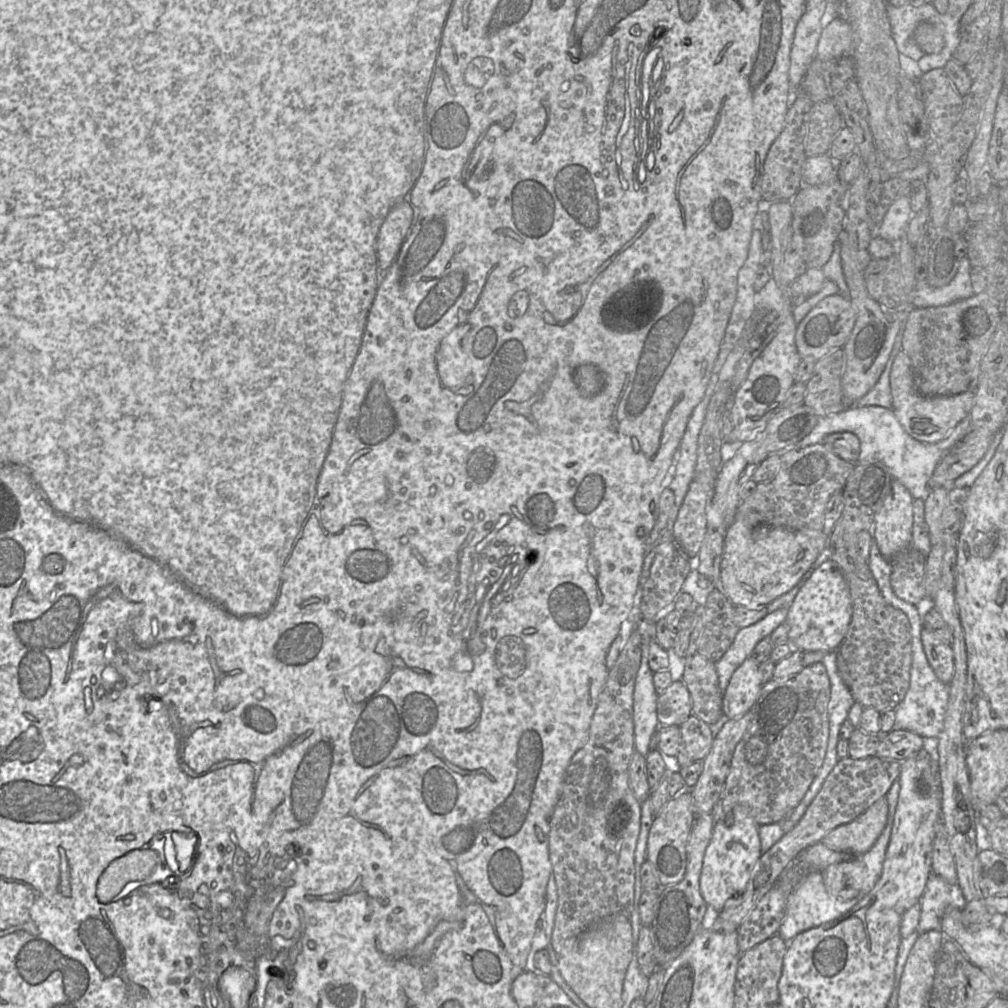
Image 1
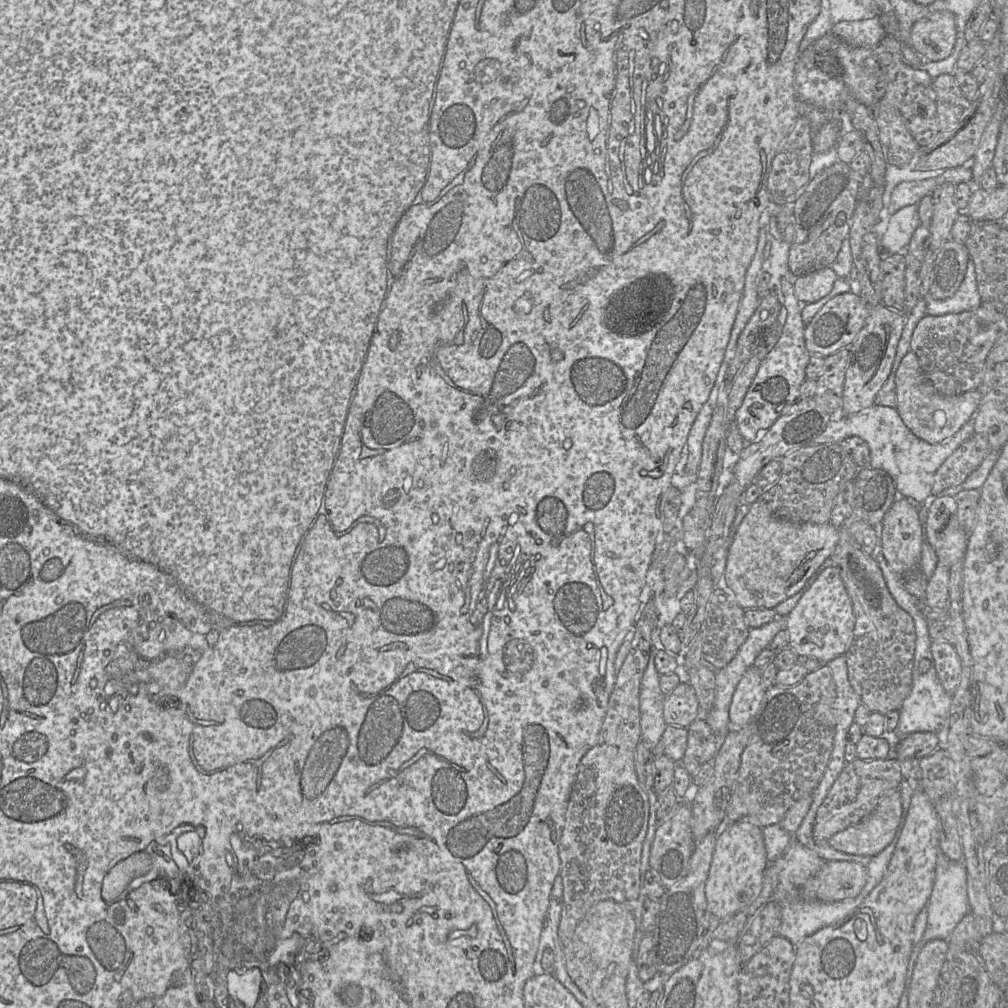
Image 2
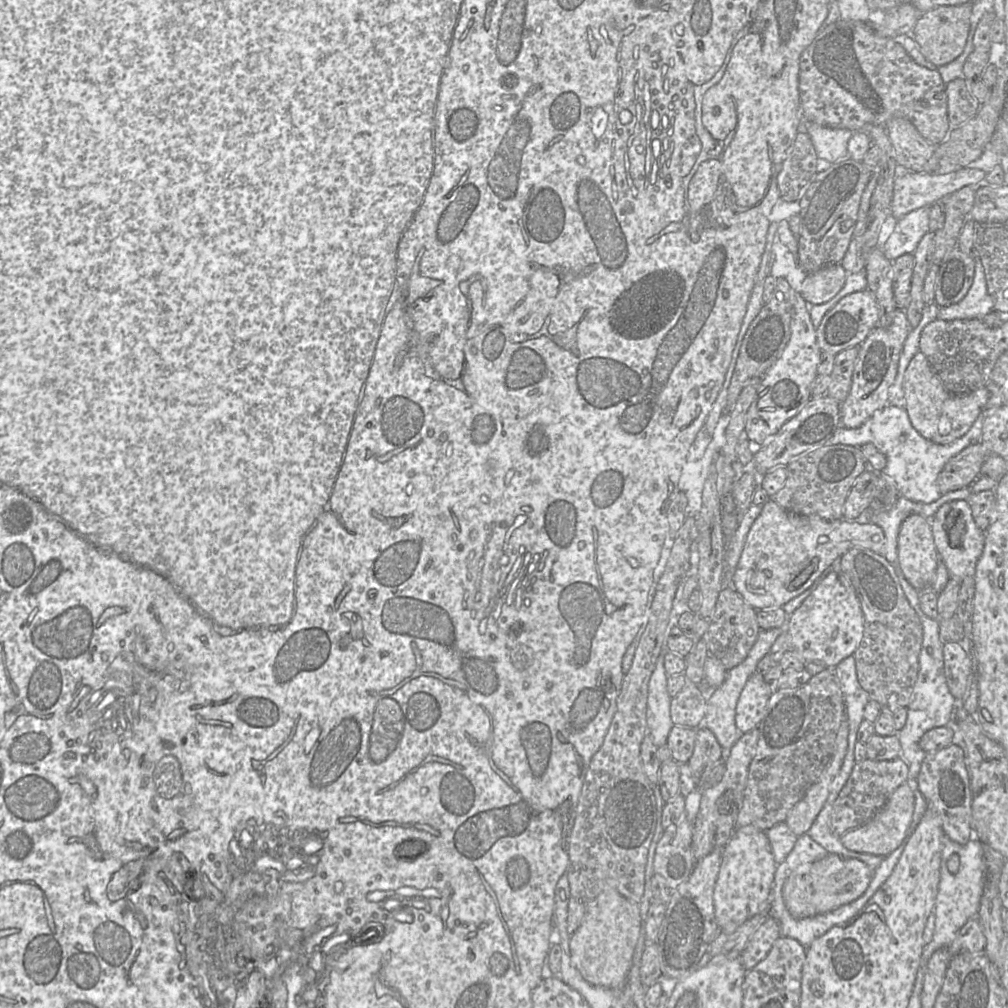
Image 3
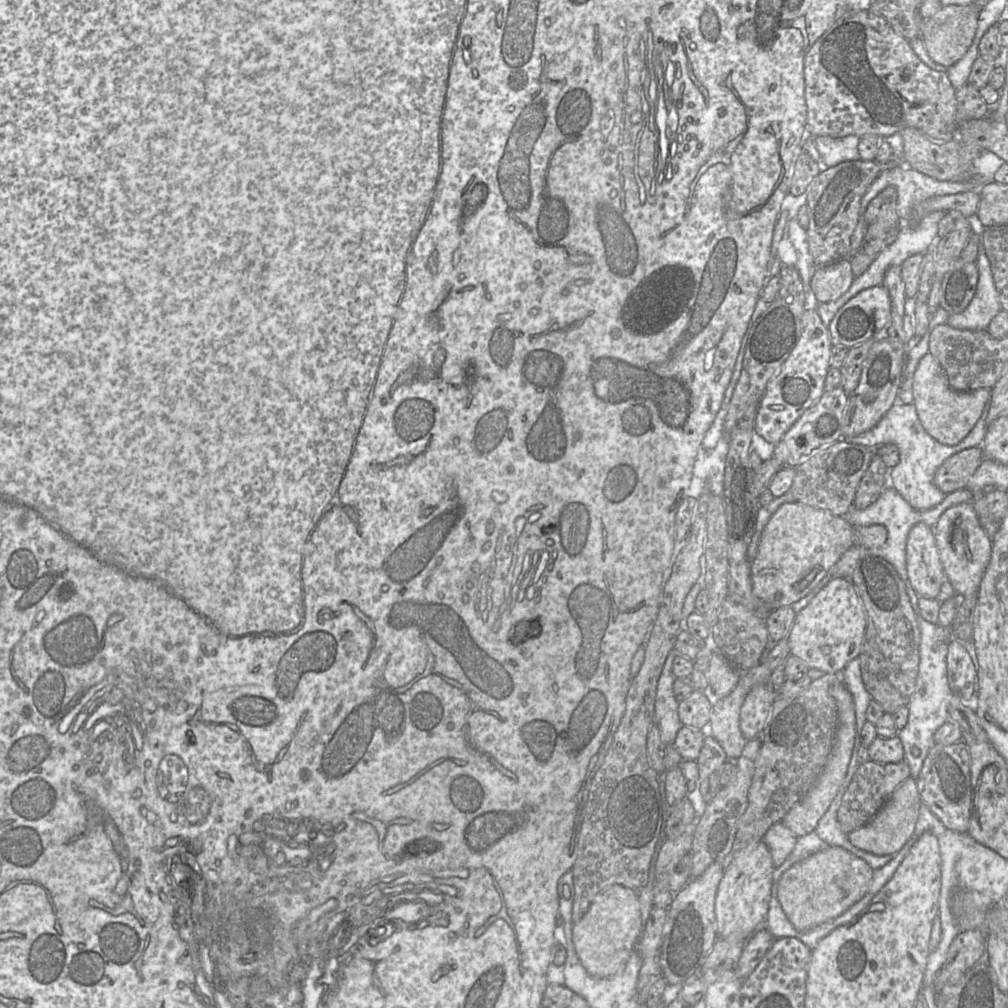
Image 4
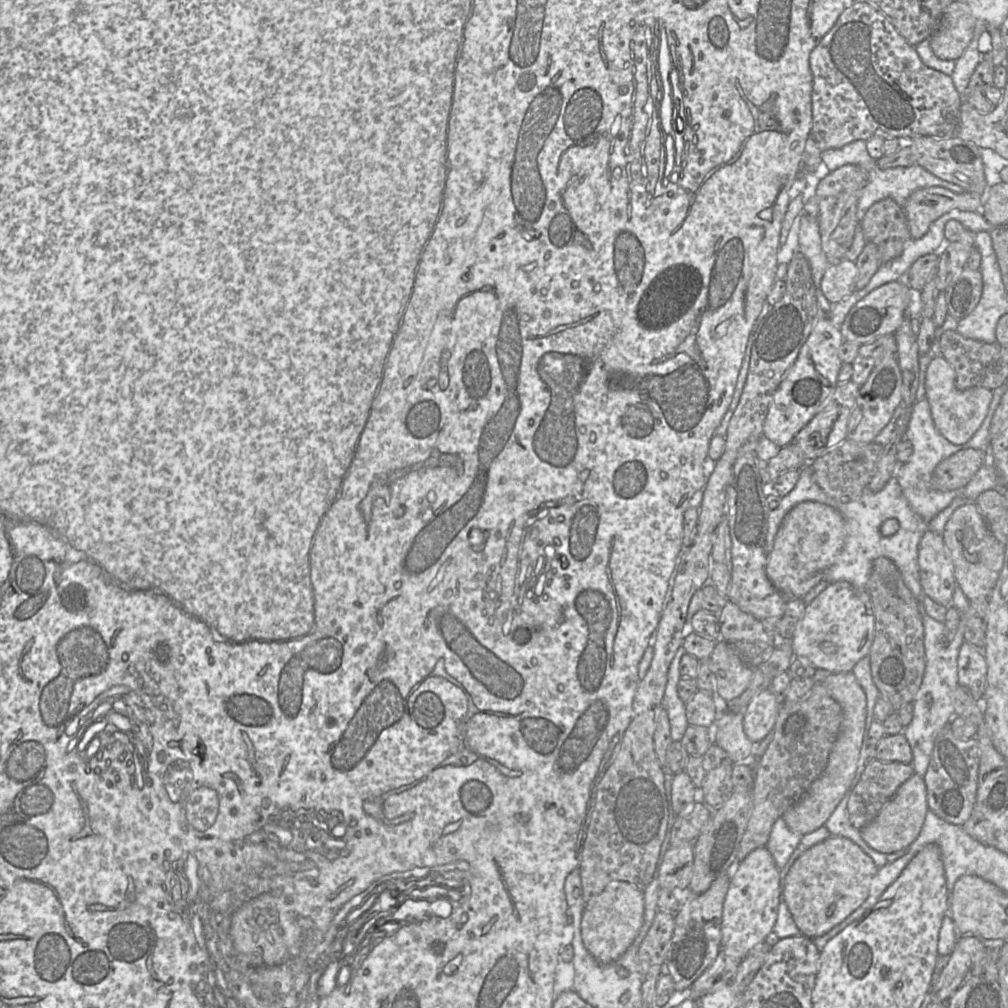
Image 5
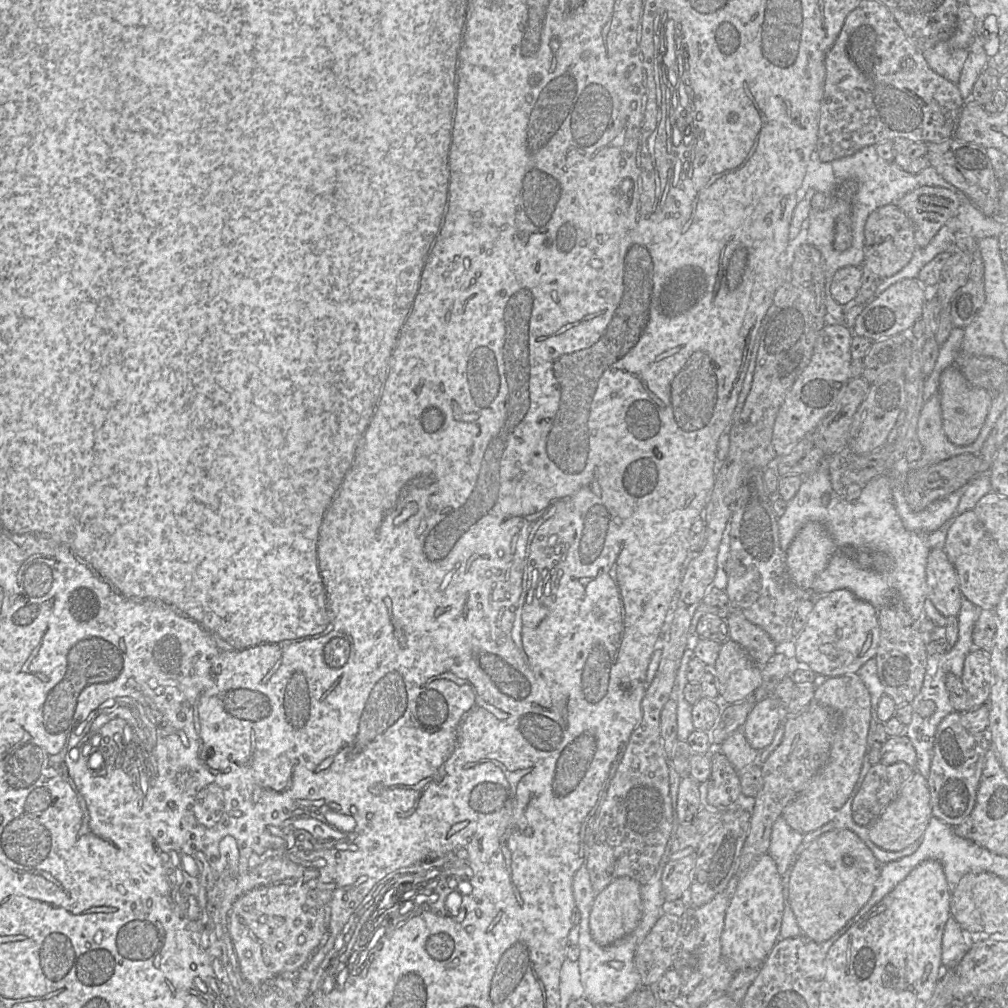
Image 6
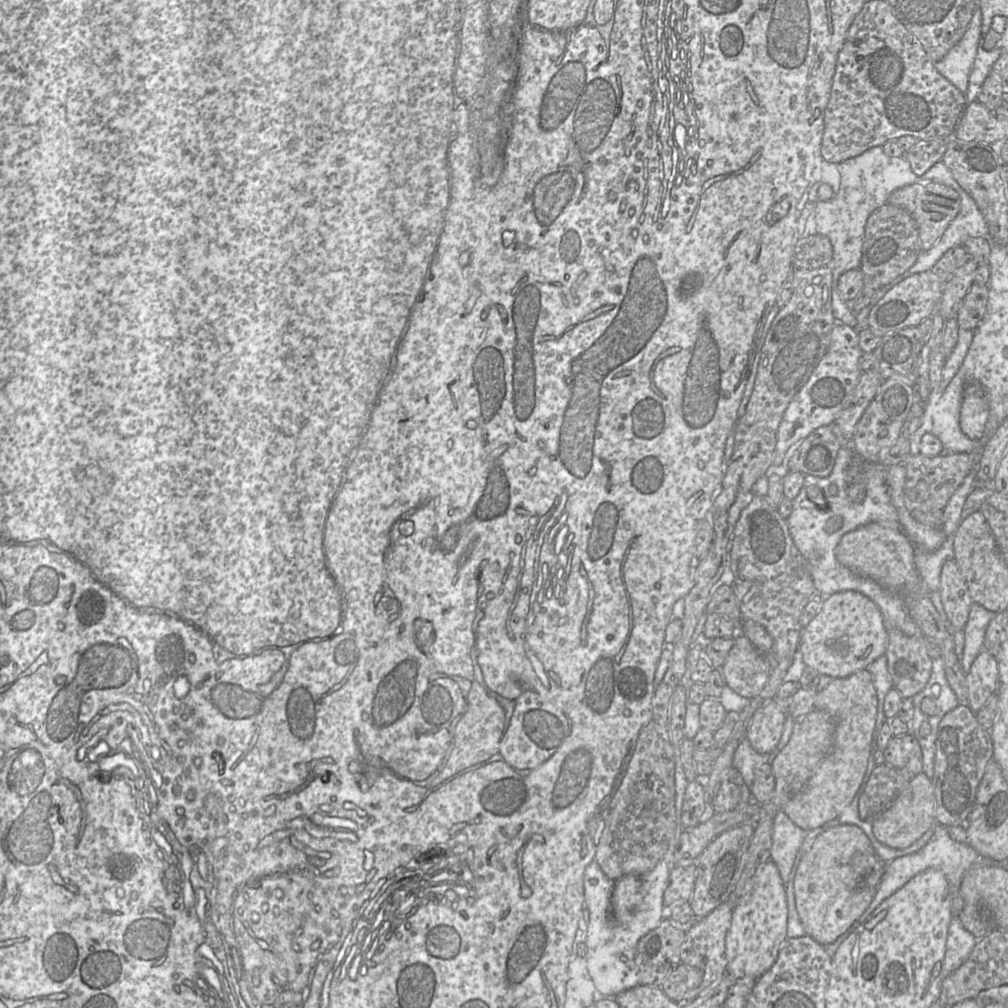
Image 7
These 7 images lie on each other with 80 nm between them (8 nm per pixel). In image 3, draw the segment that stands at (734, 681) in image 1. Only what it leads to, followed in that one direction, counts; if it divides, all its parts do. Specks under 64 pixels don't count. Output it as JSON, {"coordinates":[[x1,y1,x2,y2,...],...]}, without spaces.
{"coordinates":[[752,674,747,680,739,696,735,723,741,732,755,729,764,718,772,690,763,680,763,675]]}

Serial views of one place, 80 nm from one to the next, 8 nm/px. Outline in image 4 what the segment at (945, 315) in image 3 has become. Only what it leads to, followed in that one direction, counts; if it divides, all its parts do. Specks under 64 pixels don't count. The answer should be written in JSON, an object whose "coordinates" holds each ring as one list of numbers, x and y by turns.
{"coordinates":[[975,224,977,228,979,228,979,245,978,245,978,257,976,260,976,265,978,268,978,284,976,293,971,300,968,307,961,313,951,314,948,319,948,324,956,329,967,329,967,330,988,330,989,324,991,320,1002,311,1000,296,995,287,993,274,990,267,990,261,985,253,985,250,980,243,980,228,988,228,988,227,979,227]]}

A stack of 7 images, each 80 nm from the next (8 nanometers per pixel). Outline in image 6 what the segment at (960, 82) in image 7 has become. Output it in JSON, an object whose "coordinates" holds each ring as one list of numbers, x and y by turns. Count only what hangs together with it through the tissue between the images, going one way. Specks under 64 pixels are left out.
{"coordinates":[[942,41,921,53,934,72,955,85,958,84,963,65,968,57,968,49,951,50,948,43]]}

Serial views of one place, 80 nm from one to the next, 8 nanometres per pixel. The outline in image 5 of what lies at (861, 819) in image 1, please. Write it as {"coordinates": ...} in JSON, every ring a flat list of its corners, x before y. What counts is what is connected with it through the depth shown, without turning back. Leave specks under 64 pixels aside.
{"coordinates":[[914,773,897,789,874,820,860,829,860,836,869,847,880,853,891,854,906,850,919,835,928,810,924,779]]}

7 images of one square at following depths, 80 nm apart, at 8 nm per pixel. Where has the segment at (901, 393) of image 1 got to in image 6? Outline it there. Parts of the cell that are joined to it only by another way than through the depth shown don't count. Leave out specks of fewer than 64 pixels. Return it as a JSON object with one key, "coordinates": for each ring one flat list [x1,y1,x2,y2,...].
{"coordinates":[[953,364,941,373,938,394,941,401,943,429,948,439,960,446,973,443,988,415,992,403,991,393,970,384,957,365]]}

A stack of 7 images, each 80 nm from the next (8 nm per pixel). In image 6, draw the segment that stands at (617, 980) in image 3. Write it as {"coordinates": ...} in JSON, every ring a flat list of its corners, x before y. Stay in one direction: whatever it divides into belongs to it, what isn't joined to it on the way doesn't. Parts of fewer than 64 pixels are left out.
{"coordinates":[[619,877,600,893,596,893,589,914,590,935,601,946,611,945,638,926,642,912,641,885,629,877]]}

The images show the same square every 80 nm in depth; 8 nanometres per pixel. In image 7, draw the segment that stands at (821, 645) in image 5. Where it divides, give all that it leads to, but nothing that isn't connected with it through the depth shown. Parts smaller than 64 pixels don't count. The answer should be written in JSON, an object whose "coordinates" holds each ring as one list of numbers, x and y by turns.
{"coordinates":[[844,591,823,597,821,608,810,623,802,628,798,651,806,667,814,669,820,675,832,678,846,678,885,655,888,644,888,631,878,607,864,595,854,591]]}

